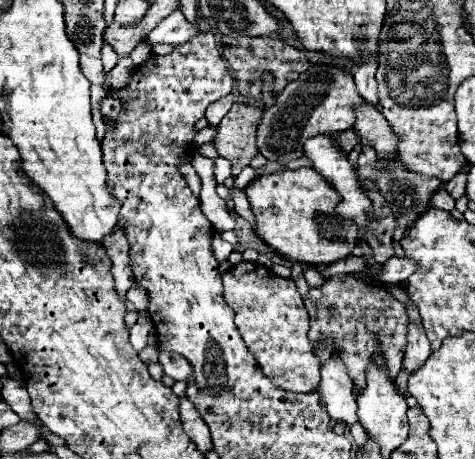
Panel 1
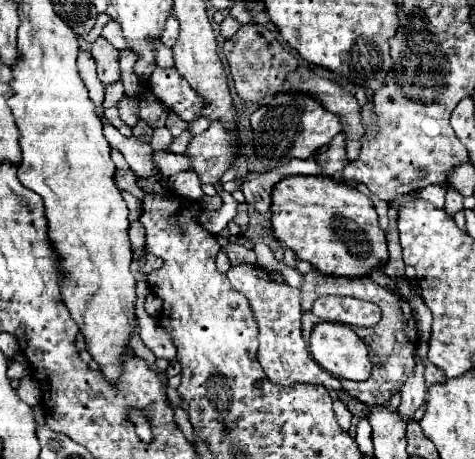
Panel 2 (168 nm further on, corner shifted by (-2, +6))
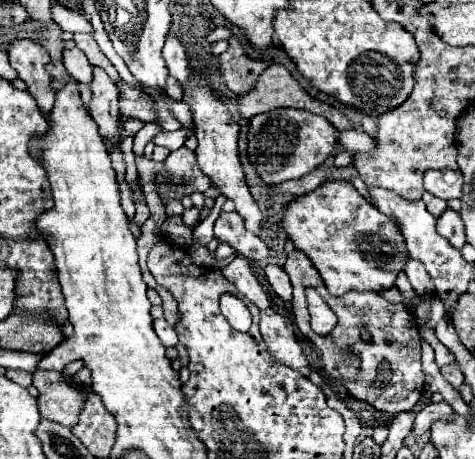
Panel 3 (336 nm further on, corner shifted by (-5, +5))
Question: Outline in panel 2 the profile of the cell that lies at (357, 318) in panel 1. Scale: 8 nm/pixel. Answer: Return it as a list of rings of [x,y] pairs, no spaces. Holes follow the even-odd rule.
[[[312,271],[306,275],[306,282],[304,282],[304,286],[300,288],[300,290],[302,290],[302,306],[304,306],[304,316],[302,316],[302,334],[306,341],[309,340],[313,327],[316,324],[323,322],[322,319],[314,316],[312,313],[312,302],[318,298],[316,288],[319,290],[318,292],[322,294],[354,296],[356,298],[360,298],[360,300],[372,300],[374,304],[378,304],[378,306],[380,306],[380,310],[382,310],[382,318],[380,318],[380,322],[378,322],[374,328],[360,328],[360,326],[356,326],[358,336],[366,342],[368,350],[372,352],[372,374],[370,374],[370,378],[368,378],[368,380],[364,380],[364,382],[346,382],[346,384],[342,384],[342,388],[344,388],[352,398],[356,398],[356,400],[360,400],[360,402],[364,402],[364,404],[368,404],[368,406],[388,402],[388,400],[390,400],[390,396],[392,396],[392,394],[396,394],[396,392],[400,390],[400,386],[406,382],[406,378],[414,372],[414,352],[416,352],[418,332],[416,332],[416,322],[414,322],[414,318],[412,318],[412,310],[410,310],[408,302],[404,302],[396,292],[390,292],[390,290],[386,290],[386,288],[378,286],[370,276],[360,276],[360,278],[348,279],[337,276],[324,276],[318,271]]]

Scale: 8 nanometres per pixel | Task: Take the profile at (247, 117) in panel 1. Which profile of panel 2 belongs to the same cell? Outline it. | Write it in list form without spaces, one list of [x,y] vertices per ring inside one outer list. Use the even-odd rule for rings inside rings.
[[[212,122],[212,126],[194,136],[186,154],[194,164],[194,172],[200,176],[202,184],[216,184],[222,174],[232,166],[232,154],[236,154],[236,138],[230,130],[224,130],[222,122]]]

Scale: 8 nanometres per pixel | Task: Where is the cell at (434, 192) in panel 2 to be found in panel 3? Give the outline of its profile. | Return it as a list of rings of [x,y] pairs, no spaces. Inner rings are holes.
[[[425,193],[425,195],[423,195],[423,201],[425,201],[427,211],[429,211],[433,217],[439,217],[439,215],[443,213],[443,209],[447,207],[447,203],[445,203],[443,199],[437,199],[437,197],[433,197],[431,193]]]

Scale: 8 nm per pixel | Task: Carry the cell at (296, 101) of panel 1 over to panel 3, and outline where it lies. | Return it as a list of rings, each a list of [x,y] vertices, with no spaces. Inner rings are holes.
[[[275,109],[255,115],[247,131],[247,157],[257,175],[267,185],[277,185],[289,179],[301,179],[315,167],[323,165],[337,143],[337,129],[323,115],[307,115],[299,109]]]

